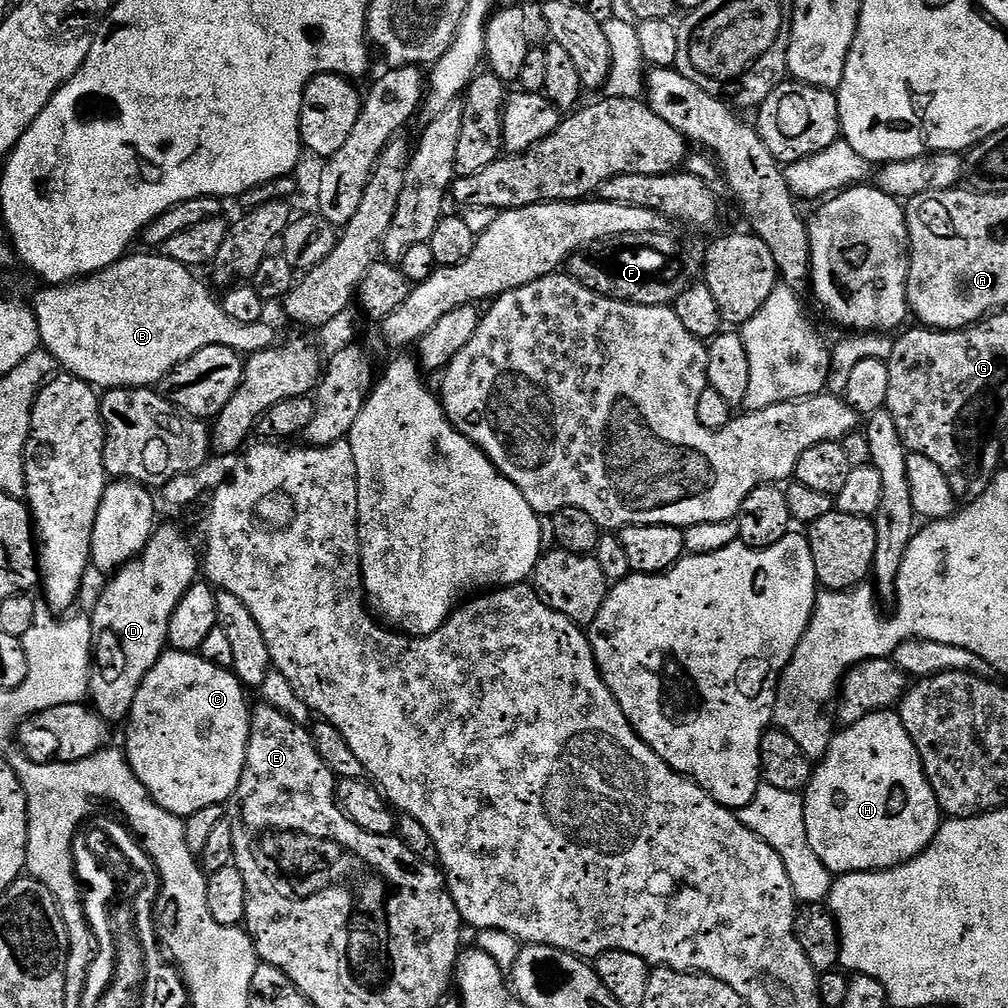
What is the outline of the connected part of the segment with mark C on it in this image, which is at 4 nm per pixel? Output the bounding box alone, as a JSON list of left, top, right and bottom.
[126,651,250,818]

